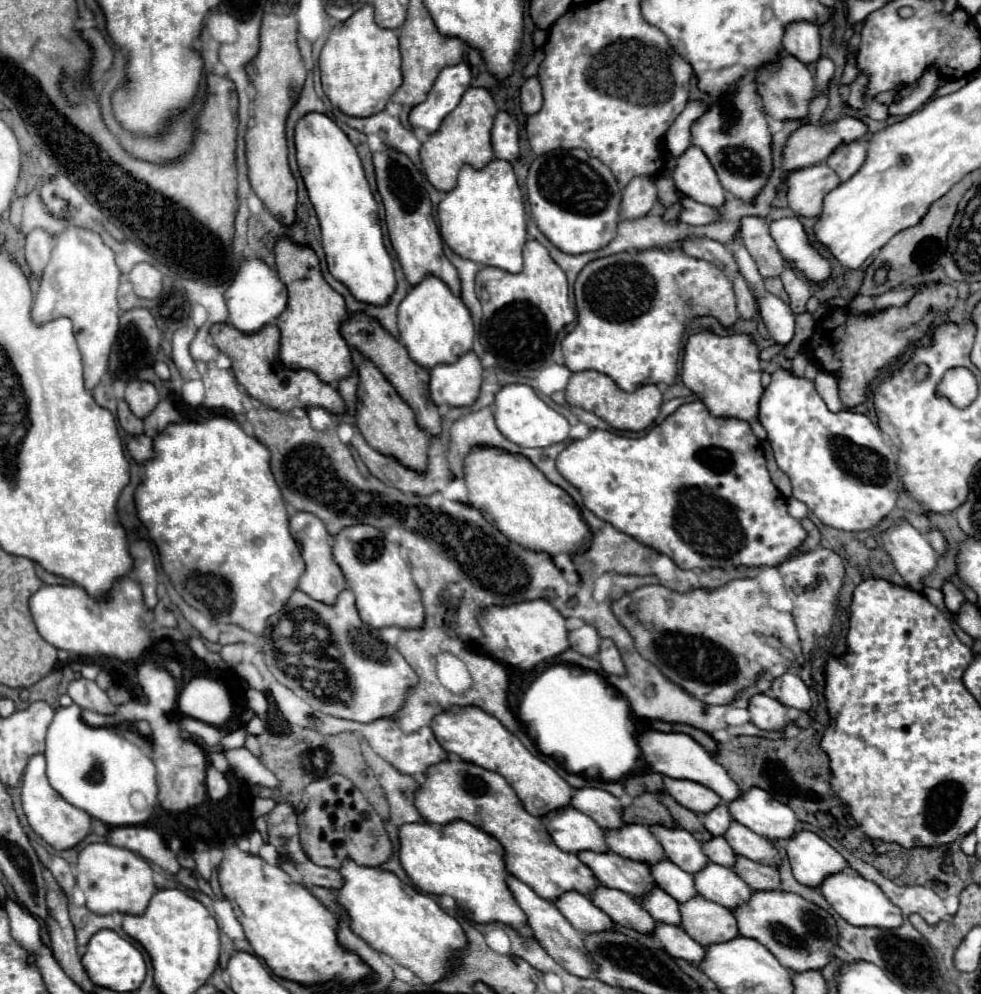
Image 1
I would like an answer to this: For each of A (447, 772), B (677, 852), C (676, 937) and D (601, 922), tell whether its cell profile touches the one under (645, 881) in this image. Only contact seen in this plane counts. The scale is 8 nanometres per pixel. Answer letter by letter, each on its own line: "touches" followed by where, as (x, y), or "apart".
A: touches (589, 868)
B: apart
C: apart
D: apart

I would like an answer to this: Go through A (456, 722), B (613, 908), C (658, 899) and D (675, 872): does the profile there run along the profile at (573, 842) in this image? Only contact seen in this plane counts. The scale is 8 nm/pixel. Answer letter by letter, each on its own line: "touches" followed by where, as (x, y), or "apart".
A: touches (556, 811)
B: apart
C: apart
D: apart

